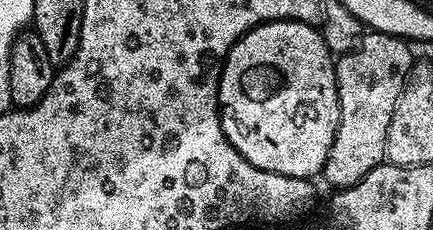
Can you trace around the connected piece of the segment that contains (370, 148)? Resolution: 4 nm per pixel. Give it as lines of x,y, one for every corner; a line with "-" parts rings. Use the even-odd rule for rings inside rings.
364,32
359,48
344,53
335,61
335,82
339,96
339,126
333,139
333,147
329,147
329,155
325,159
322,180
332,185
332,190
348,189
357,184
369,171
387,161
387,140
389,139
389,123
393,119
393,111
397,107
397,99
401,99
407,76
411,74
413,58
412,46
400,37
391,34

